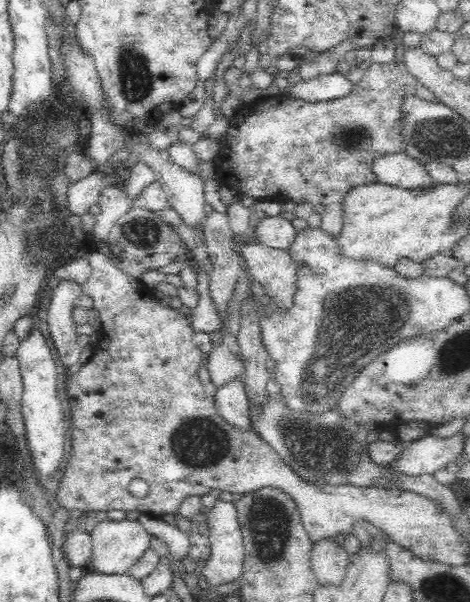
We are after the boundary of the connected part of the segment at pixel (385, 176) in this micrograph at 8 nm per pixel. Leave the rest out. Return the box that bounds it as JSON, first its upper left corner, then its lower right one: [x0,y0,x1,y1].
[370,151,435,189]

